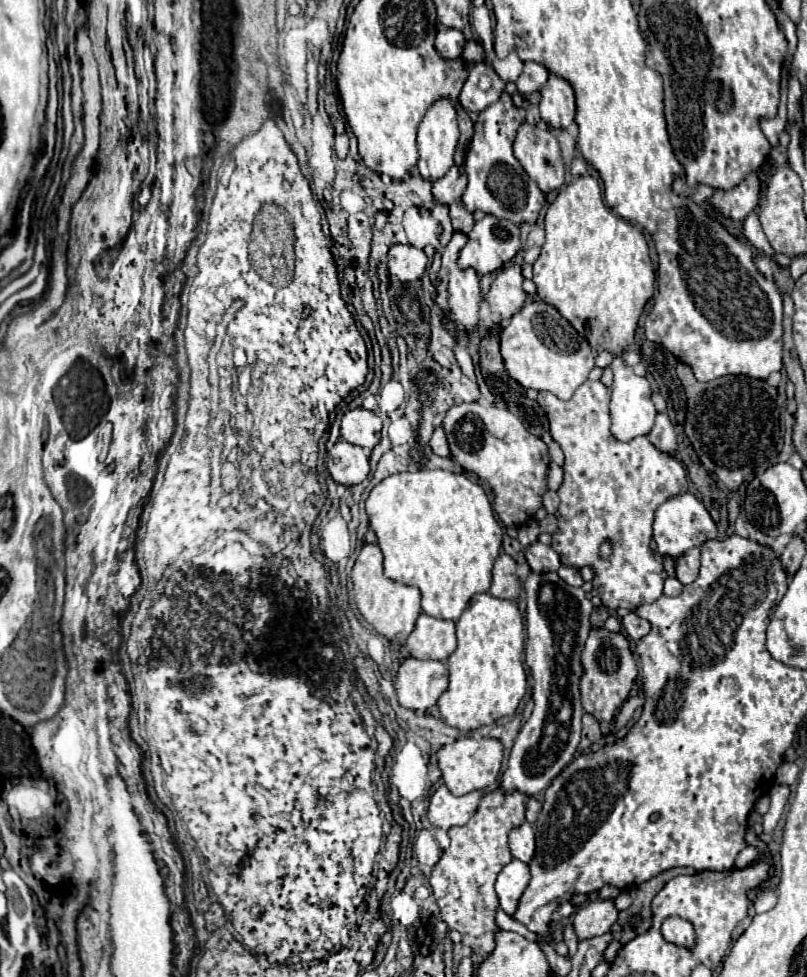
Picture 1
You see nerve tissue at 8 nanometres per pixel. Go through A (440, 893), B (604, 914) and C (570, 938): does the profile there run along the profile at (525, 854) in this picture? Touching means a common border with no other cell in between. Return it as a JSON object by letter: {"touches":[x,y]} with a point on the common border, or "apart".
{"A":{"touches":[507,838]},"B":"apart","C":"apart"}

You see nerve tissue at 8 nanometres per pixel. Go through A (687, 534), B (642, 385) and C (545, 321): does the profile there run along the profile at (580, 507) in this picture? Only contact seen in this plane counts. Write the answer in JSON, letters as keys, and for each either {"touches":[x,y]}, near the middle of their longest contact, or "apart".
{"A":{"touches":[662,504]},"B":{"touches":[610,424]},"C":{"touches":[562,398]}}

